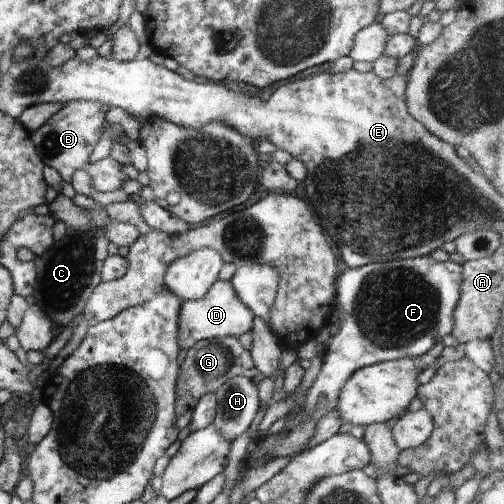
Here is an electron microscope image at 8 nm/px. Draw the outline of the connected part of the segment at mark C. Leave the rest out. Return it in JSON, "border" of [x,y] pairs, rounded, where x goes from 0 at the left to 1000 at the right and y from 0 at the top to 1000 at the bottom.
{"border":[[[119,381],[95,407],[99,427],[109,438],[127,440],[131,456],[121,476],[109,478],[87,504],[67,512],[71,562],[65,587],[87,627],[125,651],[167,617],[179,583],[200,560],[202,532],[220,484],[210,472],[206,448],[218,440],[218,433],[210,413],[163,413]]]}

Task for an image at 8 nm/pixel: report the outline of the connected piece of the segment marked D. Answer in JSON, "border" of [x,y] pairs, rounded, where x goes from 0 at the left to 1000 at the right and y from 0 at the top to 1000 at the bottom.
{"border":[[[431,554],[403,591],[361,601],[351,667],[355,690],[377,694],[389,679],[421,671],[468,669],[474,673],[478,665],[500,659],[504,635],[504,623],[468,585],[460,560]]]}

